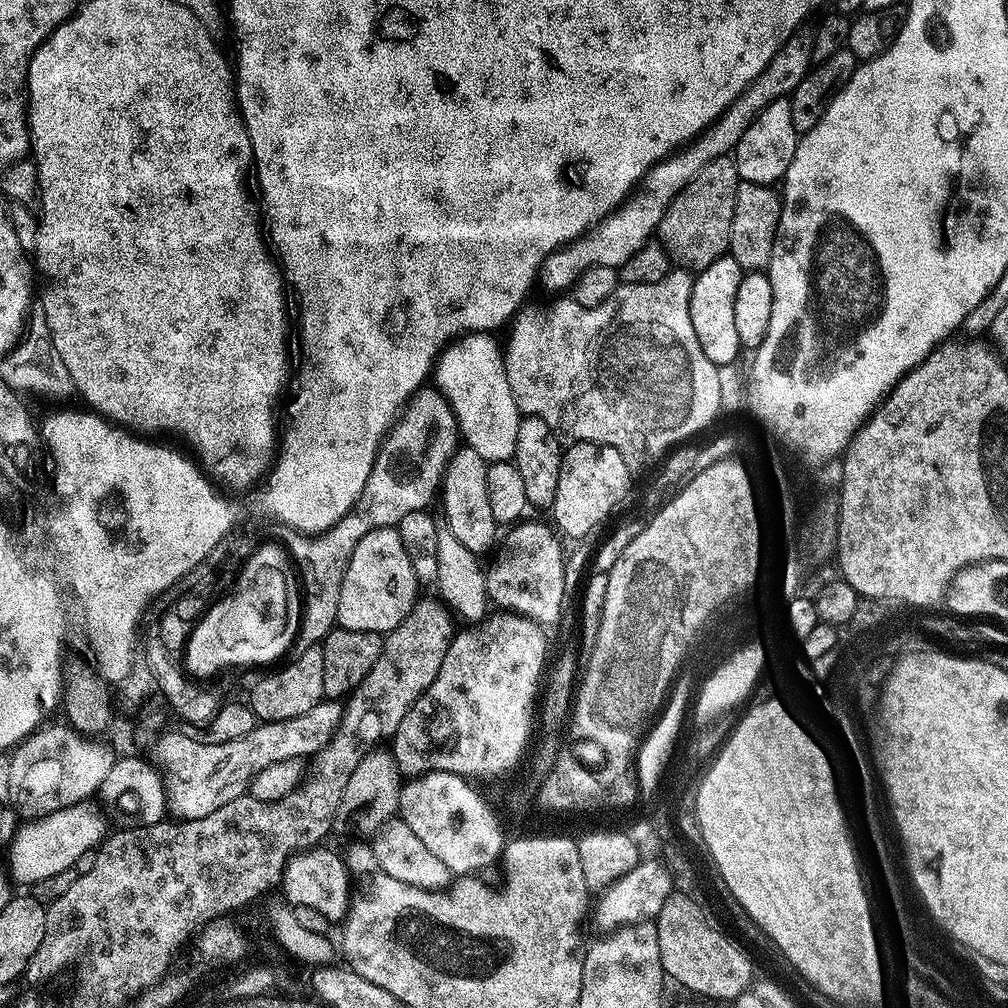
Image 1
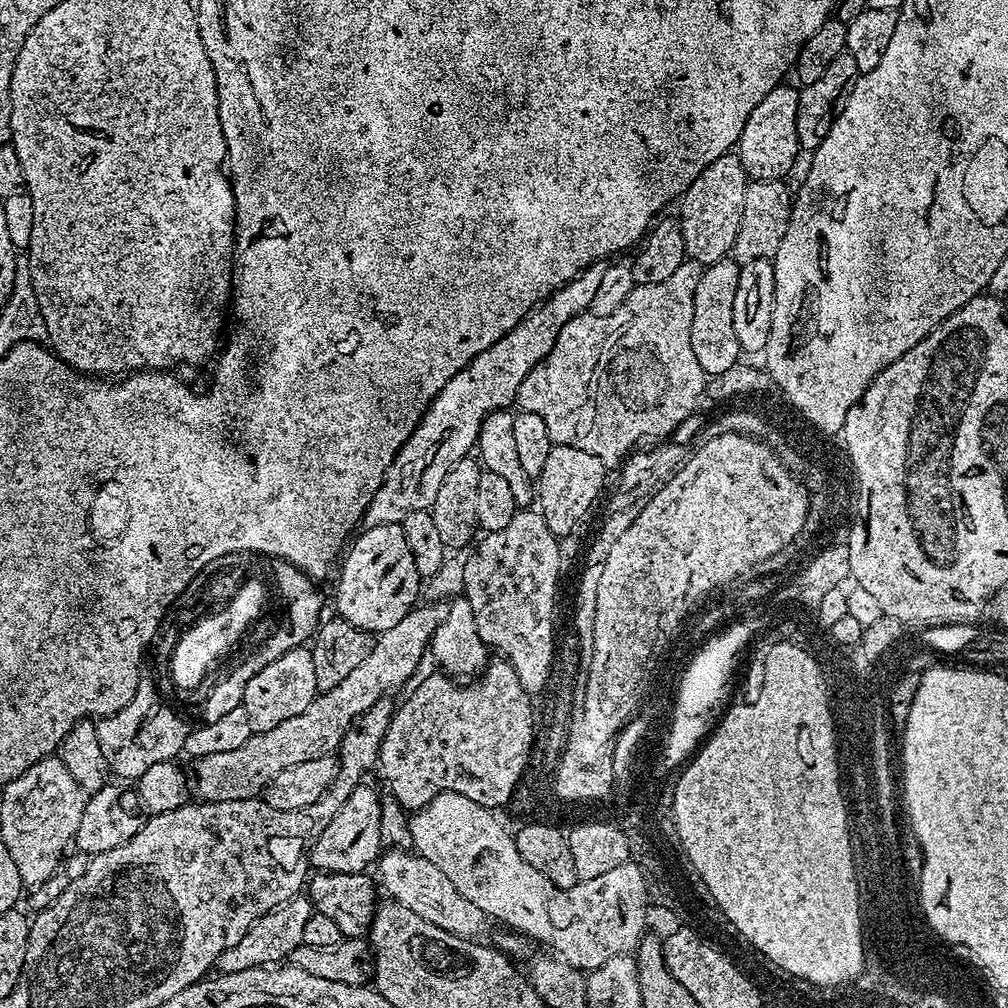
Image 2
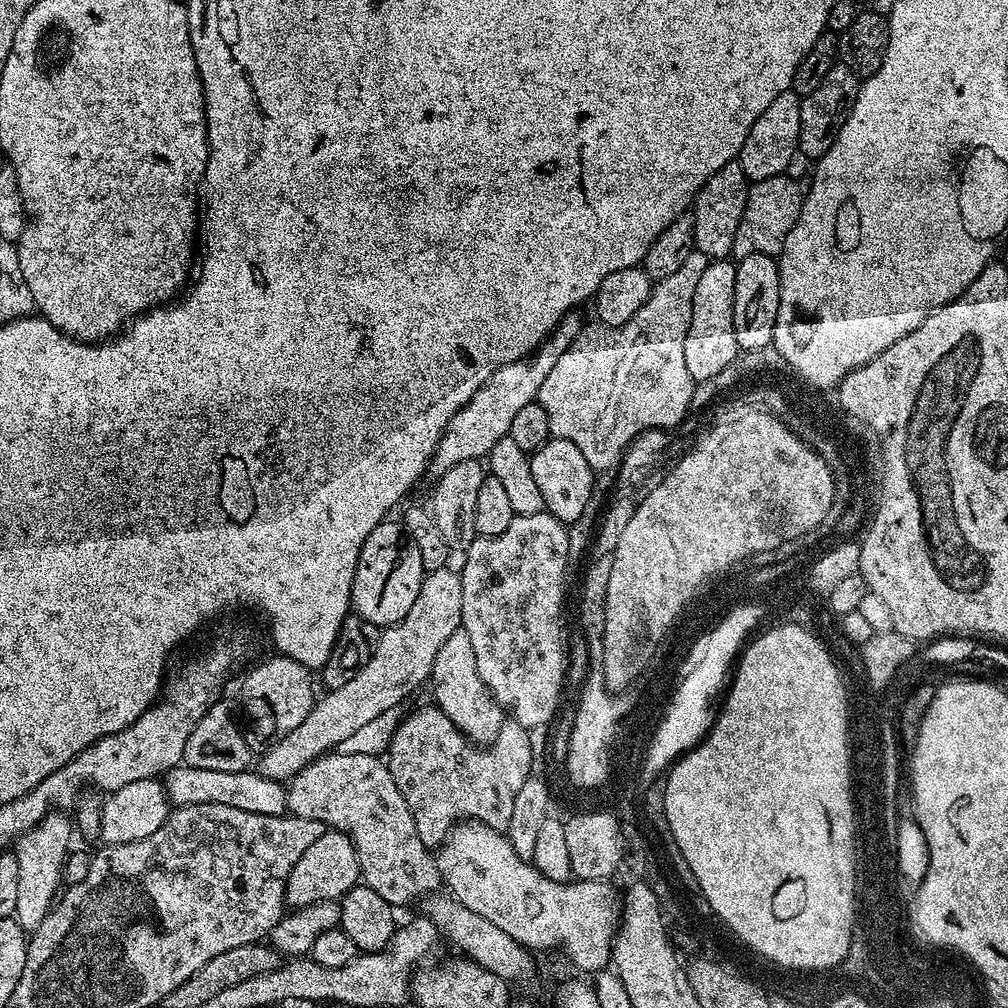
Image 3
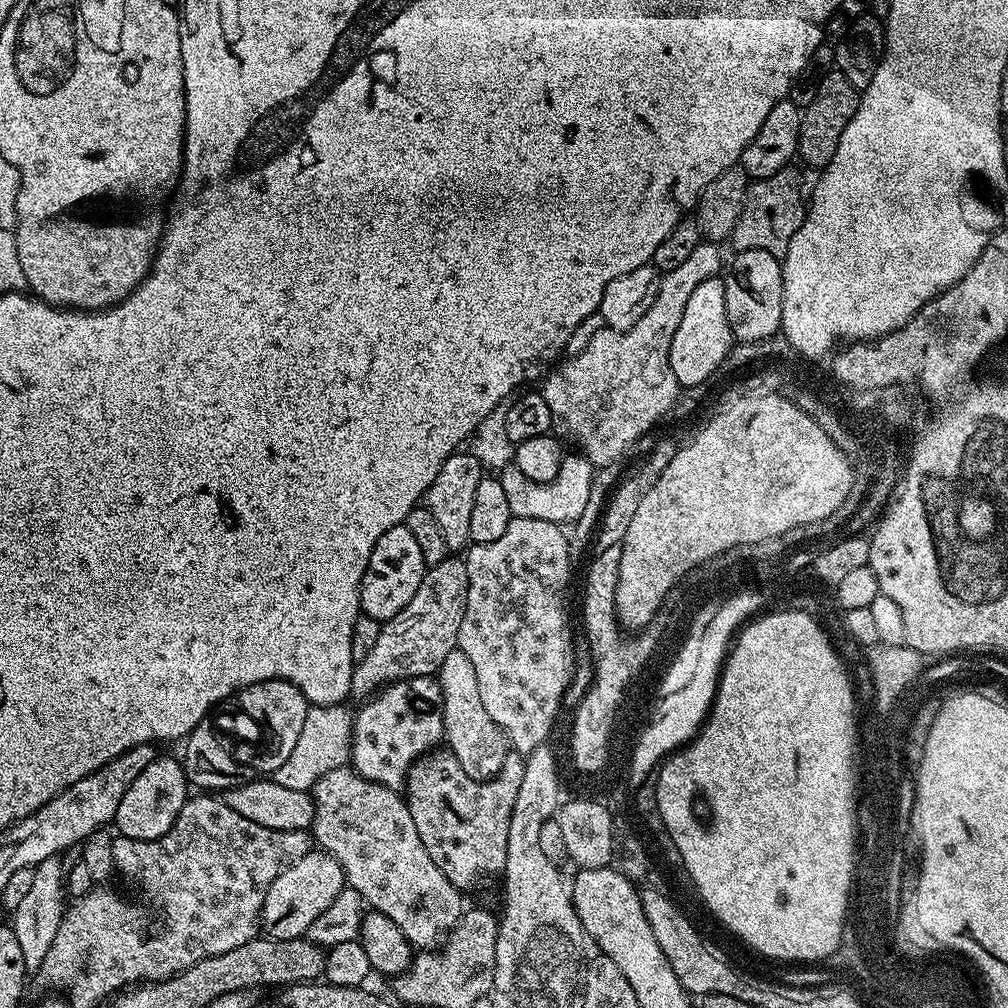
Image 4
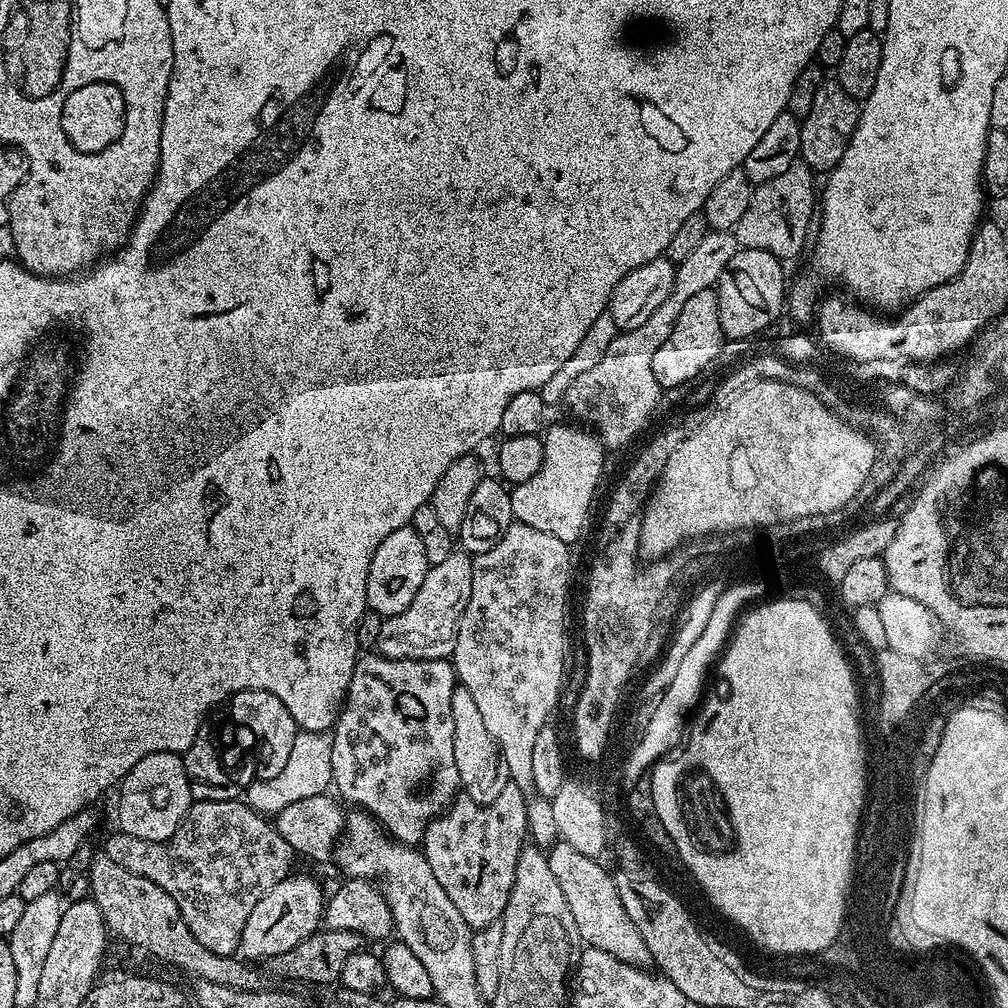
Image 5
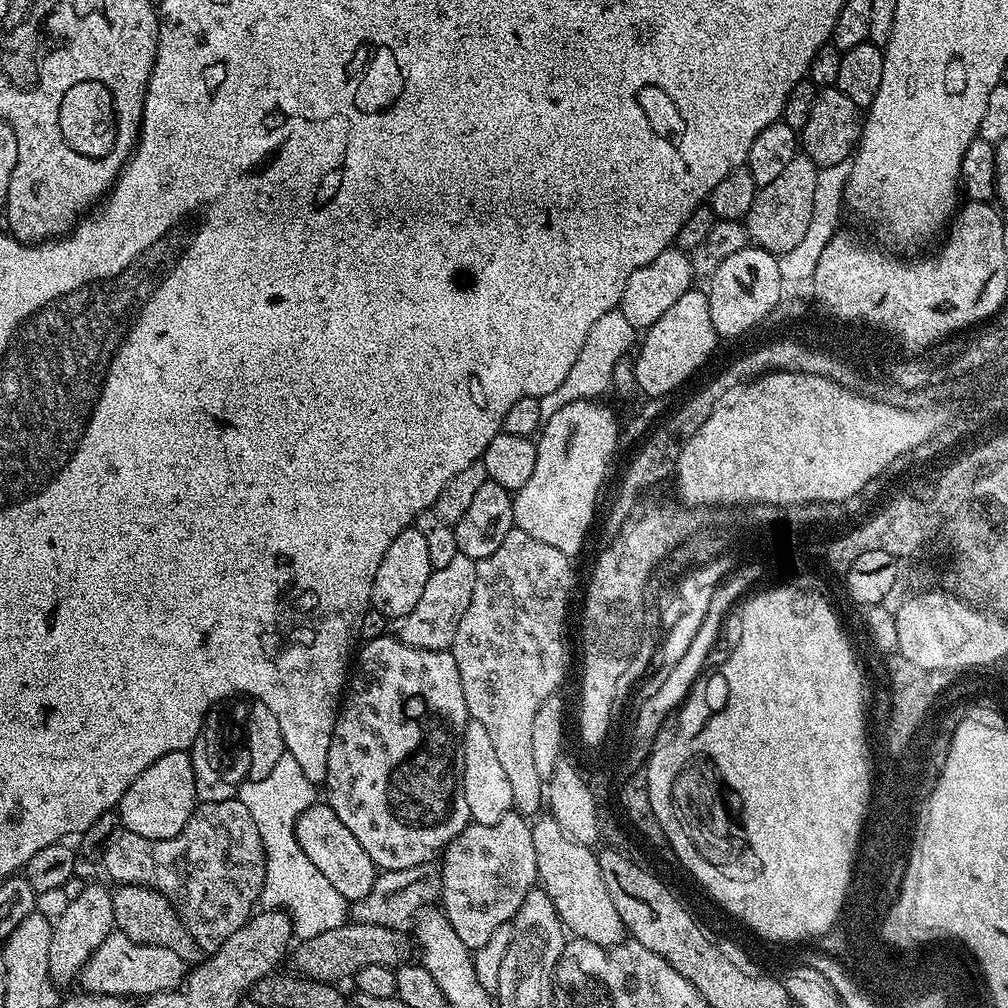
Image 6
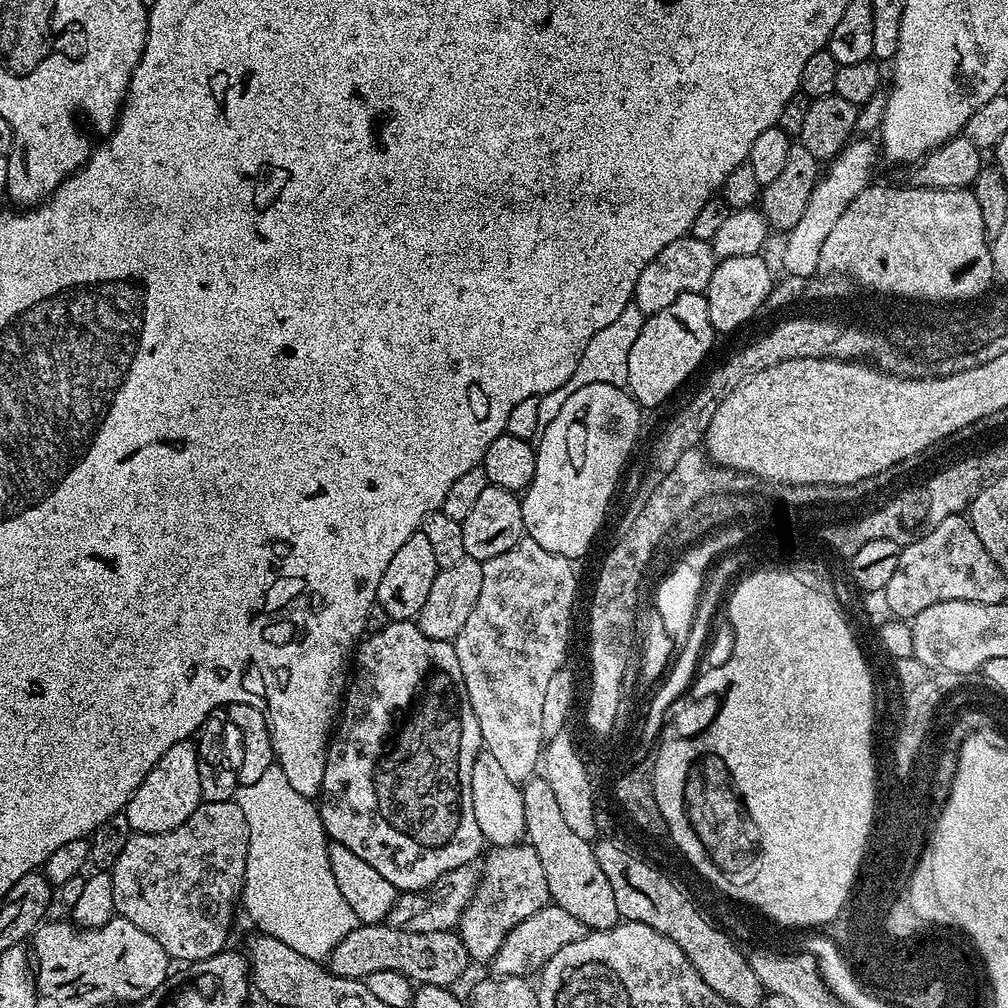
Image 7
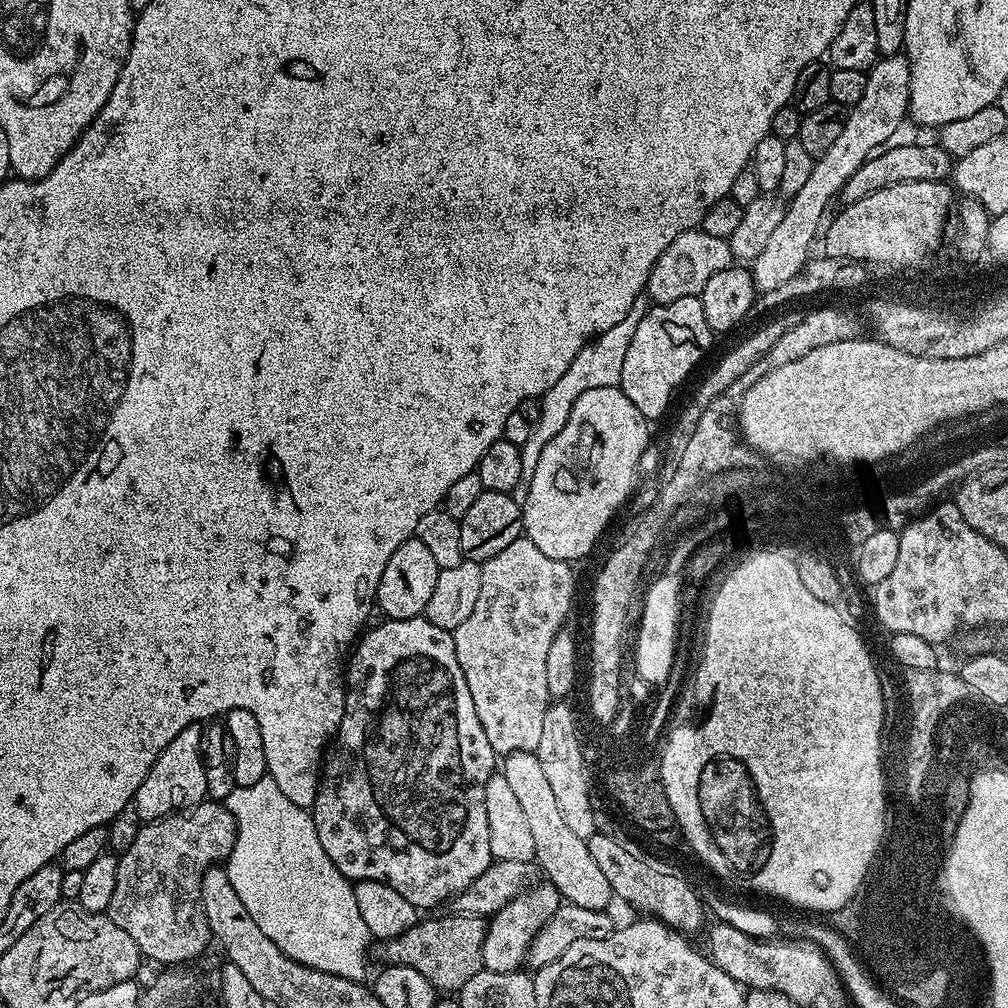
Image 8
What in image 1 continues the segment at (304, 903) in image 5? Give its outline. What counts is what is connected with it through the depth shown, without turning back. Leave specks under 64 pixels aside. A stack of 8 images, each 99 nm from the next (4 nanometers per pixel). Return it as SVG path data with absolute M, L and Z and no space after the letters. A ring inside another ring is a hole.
M373 750L358 764L342 790L342 802L338 802L336 819L332 821L332 832L340 836L375 837L380 827L397 815L400 806L402 780L391 753Z

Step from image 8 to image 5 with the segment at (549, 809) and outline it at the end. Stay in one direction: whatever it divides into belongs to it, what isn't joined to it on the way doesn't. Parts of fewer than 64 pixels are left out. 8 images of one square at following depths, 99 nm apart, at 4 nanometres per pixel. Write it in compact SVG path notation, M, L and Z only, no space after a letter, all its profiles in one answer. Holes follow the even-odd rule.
M563 842L553 844L546 855L554 878L558 878L558 886L562 886L566 906L570 906L570 914L574 914L581 941L587 947L602 950L627 964L651 965L650 950L646 950L646 942L642 942L638 926L634 926L630 914L626 914L626 906L622 906L622 898L618 898L613 873L604 869L599 859L580 854Z

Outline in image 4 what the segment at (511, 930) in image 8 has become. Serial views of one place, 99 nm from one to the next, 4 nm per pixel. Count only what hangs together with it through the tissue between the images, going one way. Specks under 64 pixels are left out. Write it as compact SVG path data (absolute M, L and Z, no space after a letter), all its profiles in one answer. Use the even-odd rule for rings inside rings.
M433 750L412 763L406 781L406 803L410 818L414 818L414 826L418 829L418 838L422 838L422 846L426 846L426 854L430 854L434 866L438 866L438 870L442 870L442 874L450 878L454 887L467 890L491 876L499 877L503 873L506 862L506 834L510 834L510 814L508 810L504 812L502 808L496 808L496 804L482 806L480 792L518 792L521 789L524 761L525 757L521 753L509 751L502 770L498 770L498 774L488 780L470 778L470 774L462 770L458 758L454 758L454 754L447 750Z

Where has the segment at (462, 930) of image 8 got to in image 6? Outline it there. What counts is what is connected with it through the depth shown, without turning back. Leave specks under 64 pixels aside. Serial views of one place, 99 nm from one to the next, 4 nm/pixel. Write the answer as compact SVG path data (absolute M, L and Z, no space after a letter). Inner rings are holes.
M346 922L334 930L326 930L309 940L300 940L291 949L290 961L297 973L336 984L347 978L355 977L362 966L386 966L397 969L411 961L414 956L414 940L407 931L390 930L386 926L370 926Z

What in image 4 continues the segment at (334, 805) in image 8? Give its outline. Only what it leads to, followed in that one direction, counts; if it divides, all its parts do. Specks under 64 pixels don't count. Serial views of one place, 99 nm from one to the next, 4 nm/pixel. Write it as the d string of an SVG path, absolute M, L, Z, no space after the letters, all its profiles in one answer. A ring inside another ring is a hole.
M411 676L386 684L379 692L367 697L360 709L355 709L352 721L351 767L370 782L378 782L397 790L405 787L412 763L433 751L444 740L442 690L439 679L431 676Z

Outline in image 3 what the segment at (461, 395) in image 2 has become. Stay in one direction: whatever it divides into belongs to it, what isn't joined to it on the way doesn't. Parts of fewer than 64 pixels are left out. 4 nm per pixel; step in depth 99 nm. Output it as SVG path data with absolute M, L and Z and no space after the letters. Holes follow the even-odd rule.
M576 310L567 312L557 322L555 330L541 342L539 348L531 356L494 370L492 377L478 390L478 394L474 394L474 398L470 398L470 402L466 402L466 406L462 406L462 410L458 410L458 414L450 418L438 442L436 452L432 456L430 472L433 477L438 478L446 474L446 470L450 470L450 466L458 466L458 462L487 457L494 442L508 435L510 422L514 422L515 416L525 406L537 403L542 390L542 382L546 382L558 358L562 358L562 354L570 350L574 338L578 338L578 334L586 326L585 321L580 321L580 314Z

